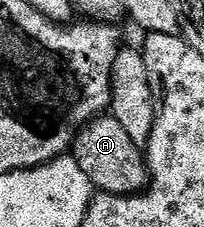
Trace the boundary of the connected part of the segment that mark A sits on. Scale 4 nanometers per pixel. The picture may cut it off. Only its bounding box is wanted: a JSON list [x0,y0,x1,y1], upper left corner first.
[71,113,151,195]

